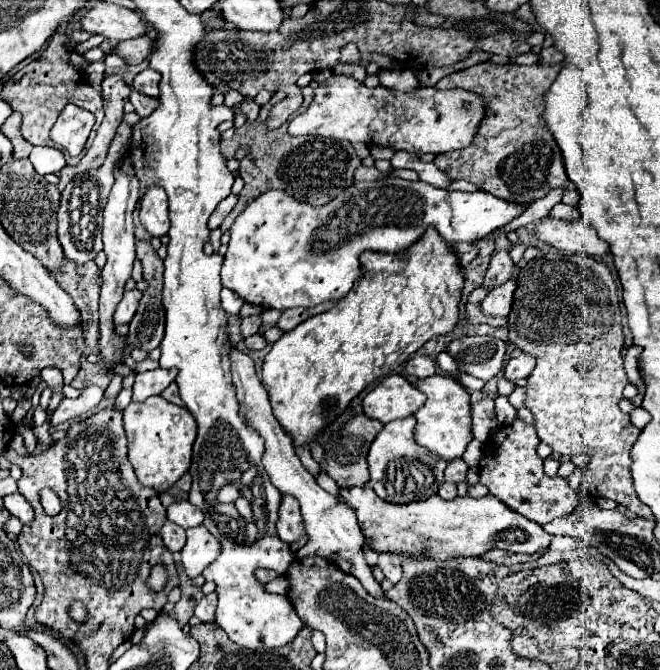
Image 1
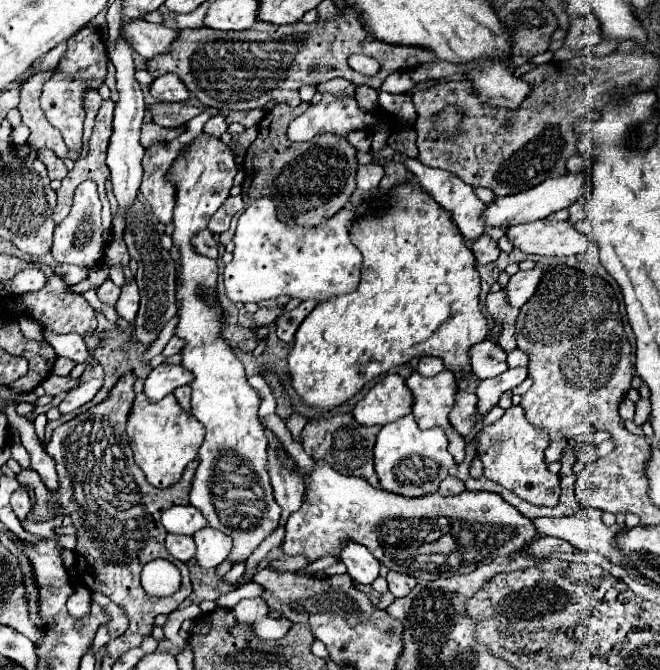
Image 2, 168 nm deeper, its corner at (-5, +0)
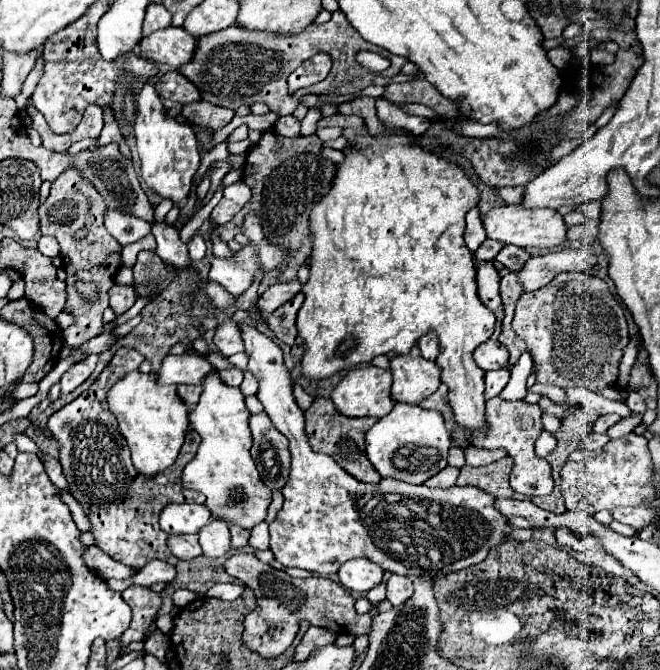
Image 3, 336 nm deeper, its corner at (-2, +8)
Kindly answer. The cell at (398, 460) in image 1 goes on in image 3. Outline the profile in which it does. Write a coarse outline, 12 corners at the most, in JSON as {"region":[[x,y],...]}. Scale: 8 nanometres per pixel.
{"region":[[401,402],[365,434],[383,478],[423,484],[447,466],[437,410]]}

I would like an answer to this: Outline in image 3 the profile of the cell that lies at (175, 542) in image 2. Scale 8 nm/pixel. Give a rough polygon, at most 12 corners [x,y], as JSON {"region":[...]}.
{"region":[[197,534],[169,536],[169,548],[179,560],[201,556]]}

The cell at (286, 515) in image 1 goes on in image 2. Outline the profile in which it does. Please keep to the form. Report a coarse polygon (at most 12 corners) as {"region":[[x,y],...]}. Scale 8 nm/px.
{"region":[[268,452],[280,526],[302,506],[306,486]]}

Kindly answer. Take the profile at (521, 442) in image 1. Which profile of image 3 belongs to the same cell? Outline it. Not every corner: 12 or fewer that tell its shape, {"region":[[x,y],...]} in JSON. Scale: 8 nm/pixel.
{"region":[[487,400],[489,430],[475,446],[503,448],[511,488],[525,496],[553,490],[551,466],[535,454],[541,408]]}

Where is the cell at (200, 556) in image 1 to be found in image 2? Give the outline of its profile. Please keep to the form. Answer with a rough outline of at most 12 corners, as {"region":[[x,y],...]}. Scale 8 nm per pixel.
{"region":[[210,526],[194,534],[198,566],[224,562],[232,538]]}

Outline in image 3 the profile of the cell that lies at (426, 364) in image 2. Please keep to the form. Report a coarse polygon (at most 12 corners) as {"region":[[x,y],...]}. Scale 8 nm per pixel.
{"region":[[437,334],[421,336],[421,356],[435,360],[439,354]]}

